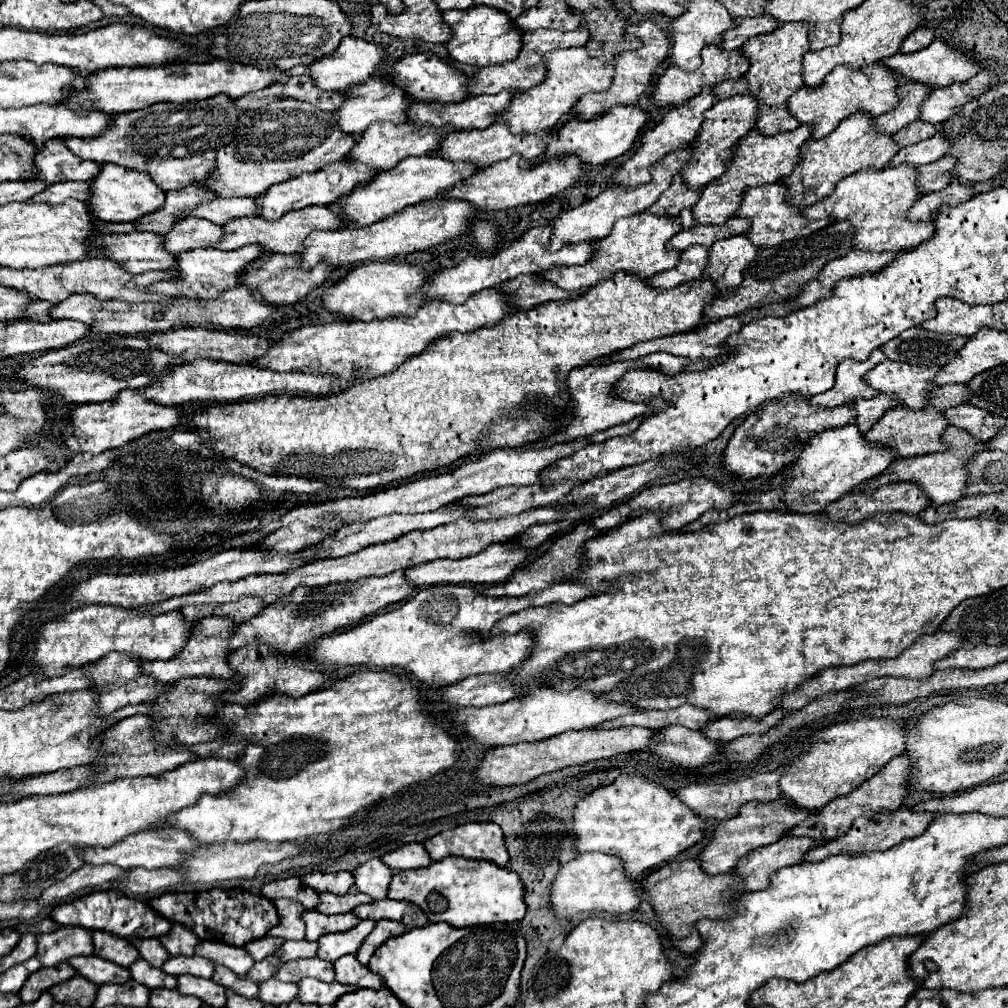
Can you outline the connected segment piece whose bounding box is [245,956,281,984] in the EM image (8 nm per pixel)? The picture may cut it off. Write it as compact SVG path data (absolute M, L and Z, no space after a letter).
M267 956L265 960L255 962L255 966L253 966L245 976L247 976L249 980L253 980L253 982L259 984L259 982L265 982L265 980L273 978L279 966L281 966L281 960L279 960L277 956Z

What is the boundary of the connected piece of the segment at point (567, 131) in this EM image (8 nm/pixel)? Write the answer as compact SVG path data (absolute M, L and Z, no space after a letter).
M613 106L609 112L605 112L603 116L597 116L593 120L569 120L561 132L557 132L555 136L547 138L547 158L553 156L569 156L569 154L577 154L585 164L603 164L609 162L621 154L625 154L637 134L641 132L641 128L649 122L649 112L637 108L637 106Z

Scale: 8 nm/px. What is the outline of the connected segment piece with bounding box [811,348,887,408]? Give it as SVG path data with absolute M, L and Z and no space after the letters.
M877 348L869 360L865 362L857 362L857 360L843 360L839 366L837 366L837 382L831 390L823 392L823 394L817 394L811 398L813 404L819 404L819 406L827 406L827 408L833 408L833 406L839 406L839 404L845 404L849 400L857 400L857 398L873 398L877 396L877 390L871 388L863 376L875 368L877 364L881 364L885 358L885 352L881 348Z

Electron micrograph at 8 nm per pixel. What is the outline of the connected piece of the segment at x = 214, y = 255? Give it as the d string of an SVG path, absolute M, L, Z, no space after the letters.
M249 244L237 250L211 250L211 248L197 248L193 252L181 252L177 254L179 260L179 278L177 280L169 280L169 282L157 282L151 286L151 290L161 292L161 294L169 294L169 296L185 296L185 298L217 298L223 292L227 292L229 288L235 288L239 284L239 276L245 272L245 268L255 262L257 258L263 256L263 248L259 244Z

